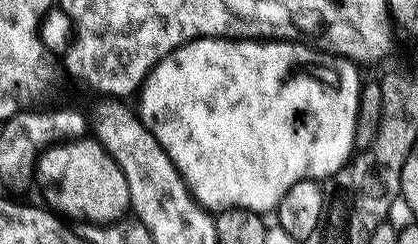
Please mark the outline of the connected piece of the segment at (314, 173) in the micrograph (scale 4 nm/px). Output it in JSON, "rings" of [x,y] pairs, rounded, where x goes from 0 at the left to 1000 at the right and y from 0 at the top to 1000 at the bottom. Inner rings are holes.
{"rings":[[[474,156],[464,172],[447,172],[443,189],[431,189],[411,221],[400,221],[385,254],[371,270],[364,291],[354,299],[352,320],[344,324],[340,357],[340,389],[344,385],[344,418],[354,434],[395,434],[397,447],[411,451],[411,553],[404,557],[402,582],[397,566],[397,611],[407,656],[421,676],[421,701],[440,730],[440,750],[450,762],[450,783],[459,791],[459,807],[500,869],[524,869],[531,861],[548,861],[567,844],[569,852],[589,852],[591,861],[608,861],[615,869],[658,865],[660,848],[670,840],[675,803],[684,803],[684,787],[694,770],[703,770],[703,754],[730,738],[778,738],[792,713],[804,713],[830,684],[847,619],[852,615],[852,480],[861,443],[861,373],[866,365],[866,332],[861,336],[861,303],[852,291],[854,258],[849,250],[828,242],[816,230],[787,221],[763,197],[749,197],[744,184],[730,180],[718,164],[567,164],[562,156]]]}

